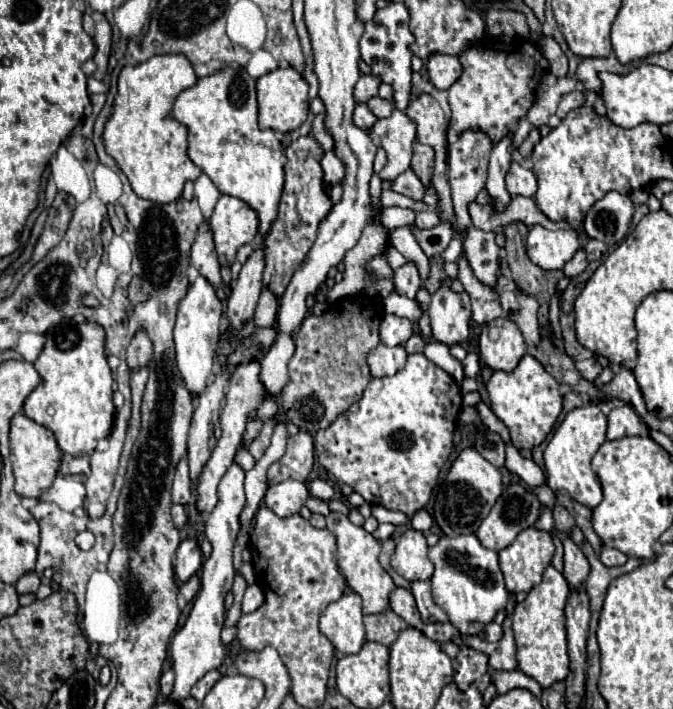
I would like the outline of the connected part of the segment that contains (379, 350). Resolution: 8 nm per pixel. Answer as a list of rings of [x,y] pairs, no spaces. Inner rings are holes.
[[[379,344],[367,356],[371,376],[393,376],[405,366],[405,360],[407,360],[407,352],[403,346],[389,348],[385,344]]]

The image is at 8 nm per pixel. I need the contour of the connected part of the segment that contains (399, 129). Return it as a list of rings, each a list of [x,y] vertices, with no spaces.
[[[395,108],[389,118],[377,120],[373,132],[379,136],[379,142],[387,152],[387,166],[379,172],[379,178],[391,182],[409,168],[413,154],[411,146],[415,142],[415,124],[407,114]]]

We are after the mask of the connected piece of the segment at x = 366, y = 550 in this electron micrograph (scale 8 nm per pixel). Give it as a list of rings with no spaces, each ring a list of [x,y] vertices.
[[[331,511],[326,516],[326,528],[337,536],[337,550],[339,550],[339,570],[343,572],[351,590],[355,590],[363,598],[363,614],[381,614],[389,610],[389,594],[393,592],[395,582],[389,572],[379,564],[381,542],[375,540],[369,532],[359,526],[353,526],[347,516]]]

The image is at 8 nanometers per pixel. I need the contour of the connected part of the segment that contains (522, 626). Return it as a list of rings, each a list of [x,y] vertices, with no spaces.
[[[549,566],[541,584],[533,586],[523,602],[513,612],[513,634],[517,642],[517,662],[521,672],[535,678],[543,688],[549,688],[557,680],[565,680],[569,674],[567,654],[567,630],[565,630],[565,600],[569,600],[569,584],[561,572]]]

